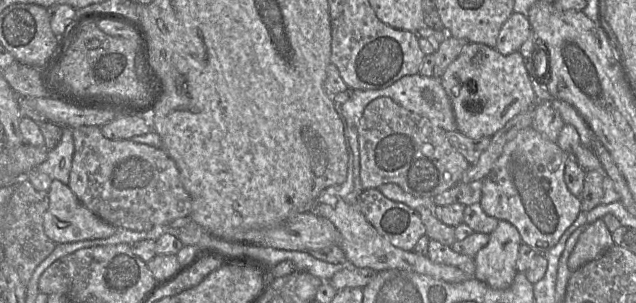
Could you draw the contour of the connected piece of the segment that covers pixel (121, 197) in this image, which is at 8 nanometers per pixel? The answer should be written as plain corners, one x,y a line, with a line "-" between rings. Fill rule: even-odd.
101,127
72,128
74,156
68,186
78,200
100,219
117,228
149,231
158,225
190,215
192,199
185,190
175,161
163,148
152,147
132,140
111,140
102,134

